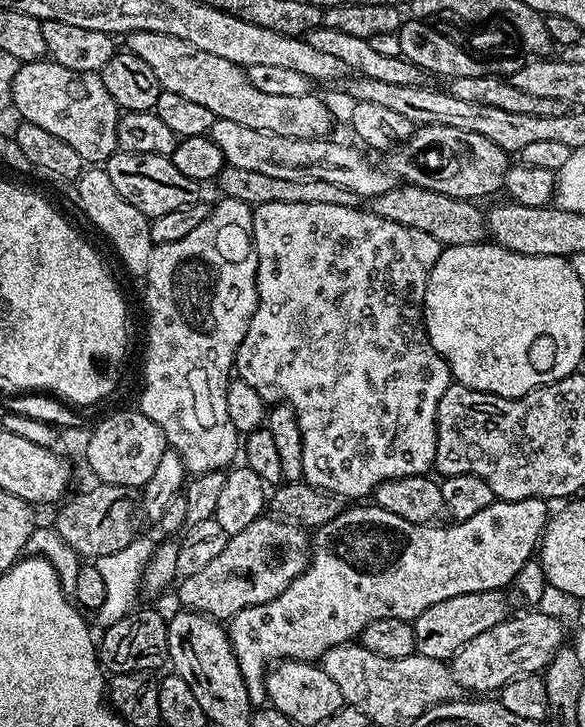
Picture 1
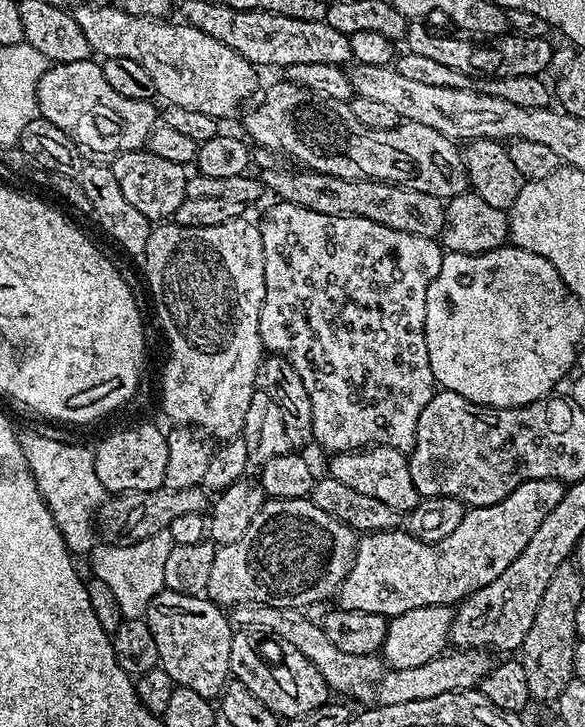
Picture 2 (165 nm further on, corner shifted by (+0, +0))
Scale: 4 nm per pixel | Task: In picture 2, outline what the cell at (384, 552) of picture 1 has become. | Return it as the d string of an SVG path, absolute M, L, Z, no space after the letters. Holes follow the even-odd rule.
M556 480L522 482L498 504L469 507L458 528L437 544L420 541L408 530L369 532L361 535L356 558L352 561L352 569L340 583L339 607L346 610L370 610L370 614L382 614L391 618L406 614L406 610L414 610L418 606L452 606L465 600L470 594L482 590L482 586L490 586L490 582L494 582L494 578L502 575L510 566L510 562L514 562L514 558L518 558L518 554L526 550L530 538L534 538L534 530L542 526L542 518L546 518L546 514L550 514L550 510L554 510L554 506L562 502L564 490L565 485Z

